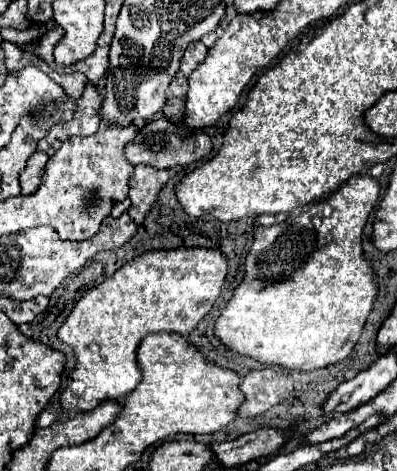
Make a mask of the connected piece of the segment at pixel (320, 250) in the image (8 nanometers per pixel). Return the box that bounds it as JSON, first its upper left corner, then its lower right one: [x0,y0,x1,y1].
[215,176,379,372]

